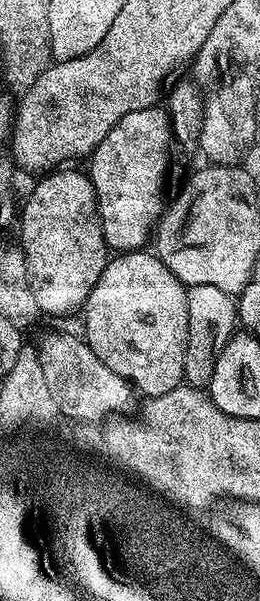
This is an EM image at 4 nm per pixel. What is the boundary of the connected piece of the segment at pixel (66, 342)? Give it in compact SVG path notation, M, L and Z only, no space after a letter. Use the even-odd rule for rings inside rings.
M48 332L41 338L40 345L34 348L38 376L48 387L45 388L47 395L60 400L64 412L72 412L72 420L95 422L127 402L130 385L101 363L90 350L87 340L76 336L68 332Z

